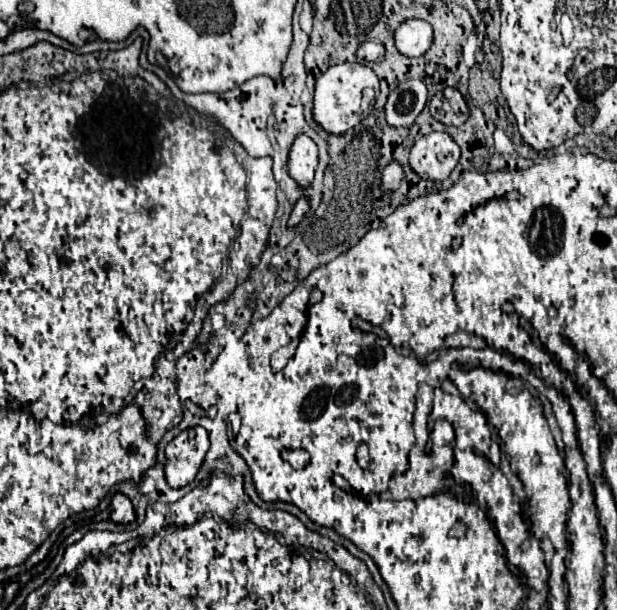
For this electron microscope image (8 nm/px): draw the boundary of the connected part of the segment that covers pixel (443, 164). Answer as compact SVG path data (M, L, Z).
M430 132L418 138L410 152L410 166L428 180L444 180L460 160L460 146L446 132Z

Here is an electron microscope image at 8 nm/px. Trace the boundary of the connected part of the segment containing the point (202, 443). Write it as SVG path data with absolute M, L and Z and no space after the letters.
M200 426L180 432L166 446L164 474L166 474L166 482L170 488L184 488L194 480L208 452L208 446L210 446L208 432Z

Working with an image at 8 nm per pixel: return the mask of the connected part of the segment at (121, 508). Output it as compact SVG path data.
M116 494L108 506L108 520L116 522L116 524L130 524L134 522L134 508L132 508L132 502L122 496L122 494Z

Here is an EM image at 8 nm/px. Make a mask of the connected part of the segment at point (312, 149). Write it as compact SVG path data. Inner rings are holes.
M298 136L298 140L292 144L290 160L288 160L288 172L298 184L308 186L314 178L314 170L318 164L318 148L308 136Z

